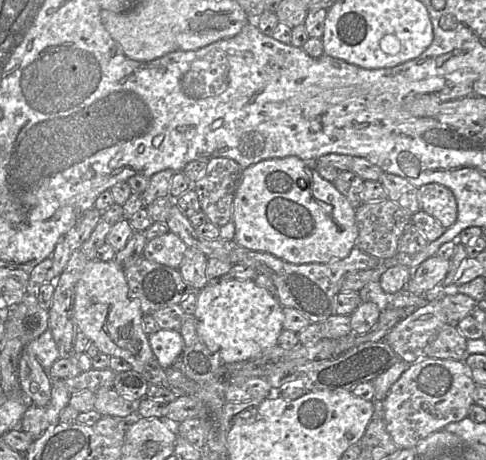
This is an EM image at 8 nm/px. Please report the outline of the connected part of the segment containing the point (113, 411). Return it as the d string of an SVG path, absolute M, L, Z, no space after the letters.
M100 388L95 392L94 409L102 416L123 418L128 425L139 418L138 408L141 400L127 400L113 388Z

